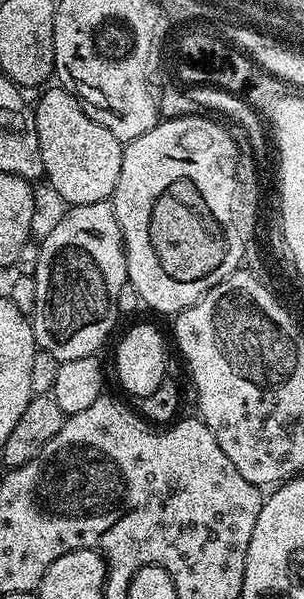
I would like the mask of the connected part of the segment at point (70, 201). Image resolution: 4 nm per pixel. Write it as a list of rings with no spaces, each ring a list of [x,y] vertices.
[[[51,86],[42,92],[44,95],[40,97],[39,104],[36,102],[33,107],[46,182],[51,182],[52,189],[67,202],[67,205],[96,203],[102,199],[110,200],[115,194],[115,186],[121,177],[124,144],[113,133],[109,133],[105,125],[97,125],[97,121],[93,121],[89,113],[85,113],[78,97],[70,95],[61,86]]]

